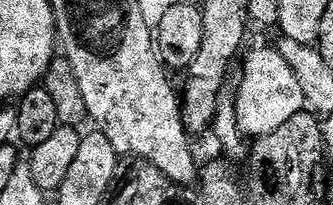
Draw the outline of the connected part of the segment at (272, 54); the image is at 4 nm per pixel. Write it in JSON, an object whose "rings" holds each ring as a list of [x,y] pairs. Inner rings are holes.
{"rings":[[[276,47],[257,48],[245,60],[245,73],[241,76],[241,85],[235,95],[237,106],[237,125],[246,137],[256,138],[279,130],[283,122],[295,118],[306,107],[303,86],[295,78],[295,70],[287,66],[287,58]]]}

